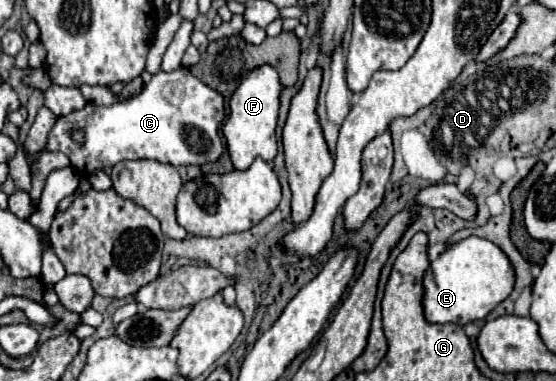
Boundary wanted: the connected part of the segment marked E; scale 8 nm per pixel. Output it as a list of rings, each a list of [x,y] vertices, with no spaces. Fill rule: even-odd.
[[[467,237],[451,245],[431,263],[425,279],[425,317],[431,323],[465,325],[487,317],[501,301],[509,297],[515,285],[515,271],[509,257],[491,241]]]

